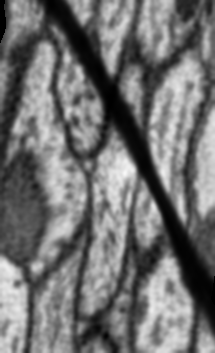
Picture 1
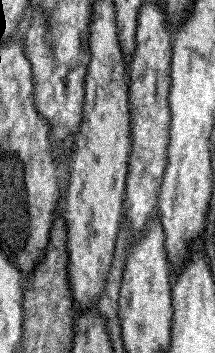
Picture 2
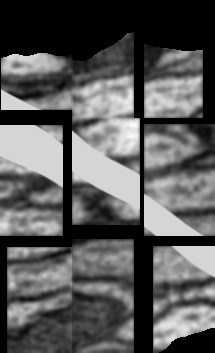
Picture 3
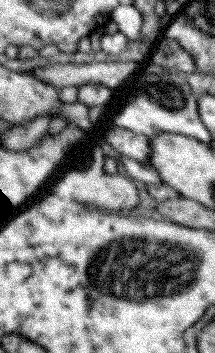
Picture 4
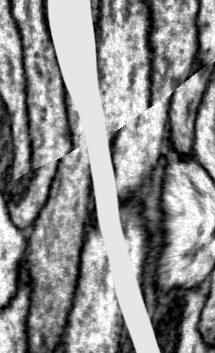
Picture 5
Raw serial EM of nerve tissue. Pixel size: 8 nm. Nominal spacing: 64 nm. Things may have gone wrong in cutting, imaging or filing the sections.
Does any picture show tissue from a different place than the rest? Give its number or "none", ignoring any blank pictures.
4

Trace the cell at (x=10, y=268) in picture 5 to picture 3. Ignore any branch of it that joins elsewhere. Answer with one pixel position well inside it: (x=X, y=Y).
(x=185, y=325)

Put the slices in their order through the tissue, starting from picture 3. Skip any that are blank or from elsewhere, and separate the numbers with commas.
3, 5, 2, 1

